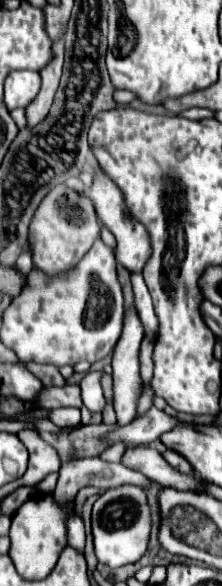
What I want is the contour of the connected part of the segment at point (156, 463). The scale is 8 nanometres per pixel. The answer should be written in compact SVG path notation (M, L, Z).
M138 446L138 448L128 448L122 464L142 472L146 478L158 482L160 486L172 486L176 490L190 490L190 492L204 492L206 480L196 476L194 472L190 476L184 476L182 472L176 472L176 468L168 466L168 462L162 458L162 454L150 446Z

